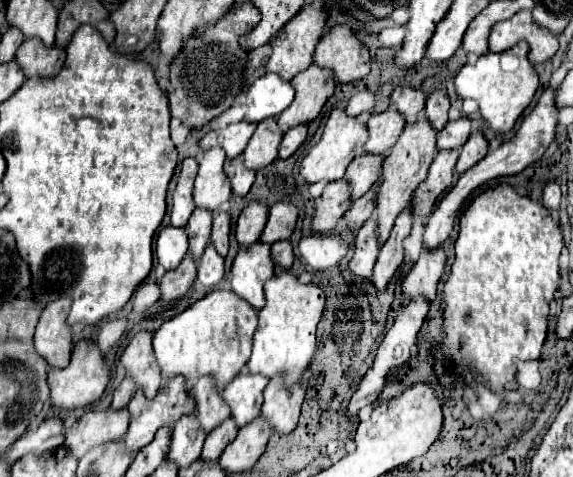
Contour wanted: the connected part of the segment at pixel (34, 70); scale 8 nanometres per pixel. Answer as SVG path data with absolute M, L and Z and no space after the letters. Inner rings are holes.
M25 38L17 50L17 62L25 76L55 76L65 62L65 48L45 46L41 38Z

